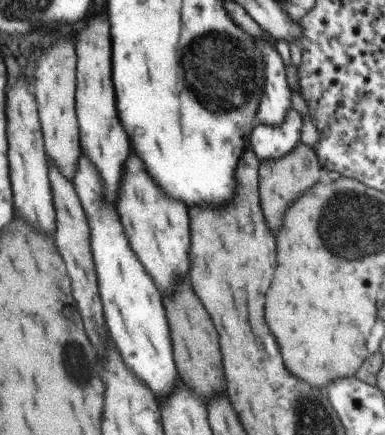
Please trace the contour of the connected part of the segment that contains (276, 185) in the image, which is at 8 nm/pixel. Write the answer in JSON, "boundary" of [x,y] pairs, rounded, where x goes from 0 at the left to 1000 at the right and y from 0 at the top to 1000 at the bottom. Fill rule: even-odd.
{"boundary":[[[779,329],[751,352],[714,366],[673,375],[675,384],[675,469],[686,469],[686,497],[696,497],[696,515],[706,515],[706,533],[727,524],[732,487],[745,474],[779,448],[795,441],[826,418],[831,405],[829,370],[818,361],[818,347],[805,336]]]}

